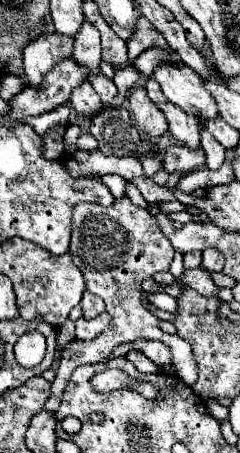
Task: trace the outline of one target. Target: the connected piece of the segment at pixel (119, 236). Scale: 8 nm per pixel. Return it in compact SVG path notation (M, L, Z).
M127 197L117 199L111 207L89 203L77 205L73 211L73 237L69 253L85 277L85 291L99 295L105 301L105 311L111 315L113 331L109 327L97 339L75 339L65 345L61 353L61 365L57 369L57 379L51 383L51 397L47 399L45 409L50 412L59 409L63 389L77 367L105 361L113 347L135 339L159 339L165 345L169 345L179 379L187 385L193 385L197 381L197 363L193 361L189 343L185 343L181 337L163 333L157 325L159 319L153 313L149 313L141 303L141 283L157 271L169 271L169 265L175 255L173 245L169 245L169 239L161 233L155 217L149 215L147 209L133 205Z

